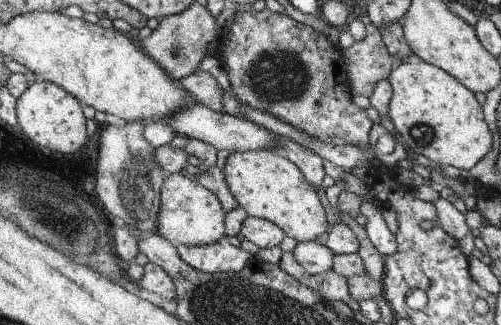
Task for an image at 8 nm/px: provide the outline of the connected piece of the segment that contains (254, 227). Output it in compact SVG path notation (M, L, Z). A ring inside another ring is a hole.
M248 216L242 223L241 233L246 241L253 242L260 248L278 246L284 240L285 231L272 221Z

